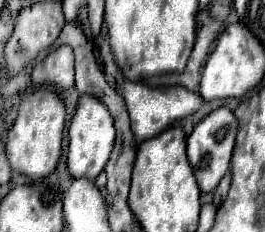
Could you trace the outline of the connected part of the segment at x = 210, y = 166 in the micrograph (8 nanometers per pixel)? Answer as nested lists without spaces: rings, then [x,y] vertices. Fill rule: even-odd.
[[[217,108],[211,114],[207,114],[187,138],[187,158],[191,162],[201,192],[213,192],[221,182],[221,178],[227,174],[235,146],[235,134],[237,134],[237,120],[233,112],[229,108]]]

